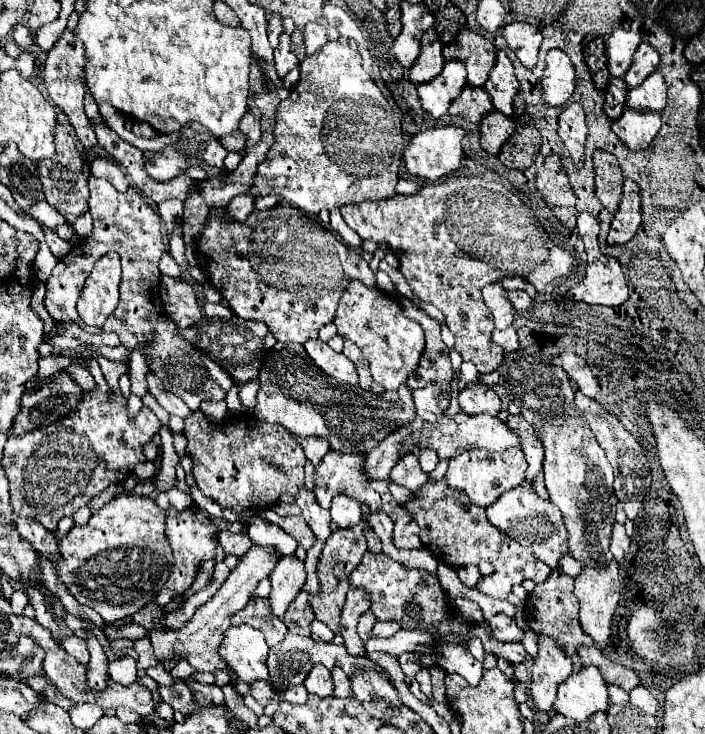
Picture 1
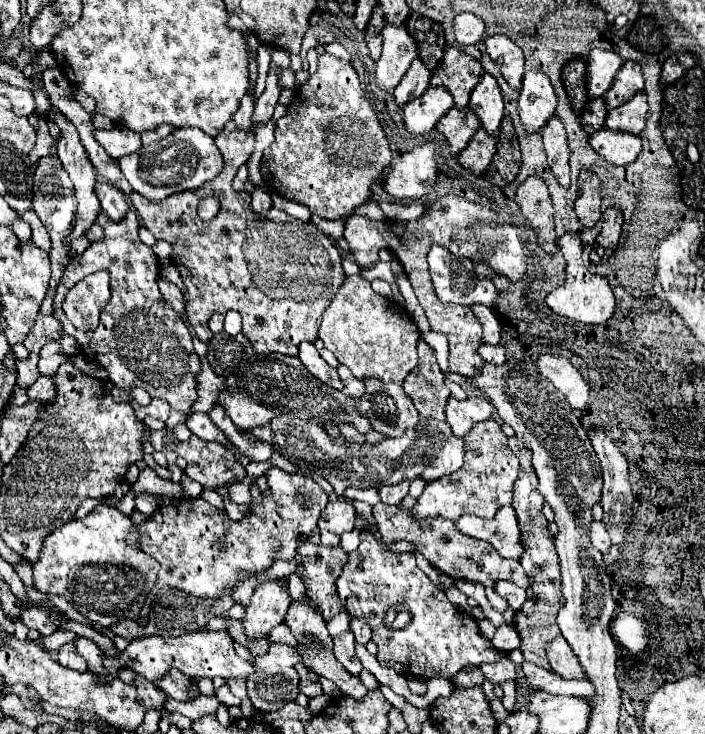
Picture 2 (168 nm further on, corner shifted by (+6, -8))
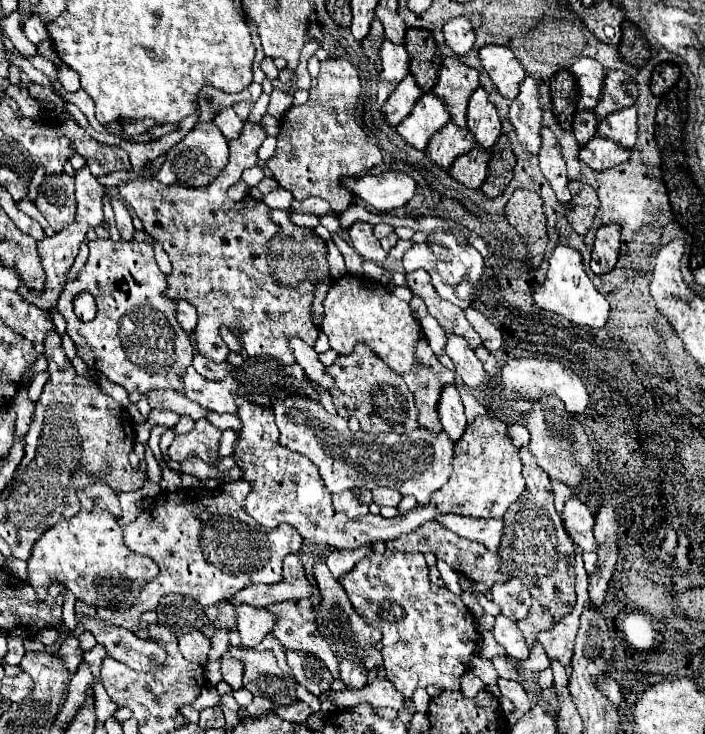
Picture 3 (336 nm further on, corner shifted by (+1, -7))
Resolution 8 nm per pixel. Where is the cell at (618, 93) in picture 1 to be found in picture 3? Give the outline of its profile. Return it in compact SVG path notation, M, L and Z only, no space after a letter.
M579 111L573 117L573 135L579 143L579 147L587 145L589 139L595 137L595 127L597 127L597 119L593 111Z

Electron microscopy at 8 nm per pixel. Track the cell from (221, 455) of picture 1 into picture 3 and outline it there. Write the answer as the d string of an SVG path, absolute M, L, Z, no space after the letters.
M199 419L199 421L195 421L195 427L189 433L177 435L173 439L173 443L167 449L167 455L179 463L183 459L187 459L189 455L197 455L205 463L217 461L219 459L219 455L217 455L219 437L221 437L219 429L215 429L205 419Z

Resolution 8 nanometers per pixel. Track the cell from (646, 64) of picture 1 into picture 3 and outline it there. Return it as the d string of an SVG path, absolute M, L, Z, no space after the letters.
M609 71L603 81L603 93L593 109L597 119L605 119L607 115L631 107L637 99L637 87L627 75L621 75L621 71Z

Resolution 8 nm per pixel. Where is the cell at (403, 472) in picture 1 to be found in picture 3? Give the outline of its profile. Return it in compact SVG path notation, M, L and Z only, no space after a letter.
M377 487L373 489L373 503L377 503L379 507L389 505L389 507L397 507L401 501L401 495L397 491L391 491L389 487Z

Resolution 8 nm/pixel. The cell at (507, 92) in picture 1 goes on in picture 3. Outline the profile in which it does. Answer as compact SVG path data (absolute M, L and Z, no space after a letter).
M481 87L469 99L467 129L473 133L475 145L481 147L483 151L491 151L501 133L501 121L497 117L497 109L487 99L487 93Z

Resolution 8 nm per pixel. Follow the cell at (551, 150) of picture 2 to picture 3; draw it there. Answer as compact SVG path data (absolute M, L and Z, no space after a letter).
M541 127L541 149L539 149L539 169L551 183L557 201L561 205L567 205L571 199L571 193L567 189L567 167L563 163L563 157L559 155L559 145L555 135L551 135L549 127Z

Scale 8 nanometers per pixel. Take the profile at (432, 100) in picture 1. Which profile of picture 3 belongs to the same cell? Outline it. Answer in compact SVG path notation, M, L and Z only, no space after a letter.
M425 93L417 99L413 111L395 127L395 131L405 139L407 145L417 151L425 151L433 133L451 121L447 107L441 99Z

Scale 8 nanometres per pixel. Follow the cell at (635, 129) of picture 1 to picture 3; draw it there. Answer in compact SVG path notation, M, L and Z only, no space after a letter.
M593 137L591 143L587 143L587 147L579 151L579 159L593 171L611 169L627 161L629 155L631 151L623 151L623 147L611 143L611 139L599 139L599 137Z

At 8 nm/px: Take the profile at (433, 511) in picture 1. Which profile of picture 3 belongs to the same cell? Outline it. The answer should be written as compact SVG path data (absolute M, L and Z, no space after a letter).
M423 523L417 531L405 535L405 537L397 537L393 541L387 541L387 547L389 549L397 549L397 551L421 551L421 553L427 553L431 551L437 559L445 561L449 567L453 567L457 573L469 577L471 581L477 581L477 583L485 583L489 589L495 585L495 583L501 583L505 581L505 577L499 573L499 557L491 551L487 551L481 543L475 543L475 541L467 541L467 539L461 539L457 537L455 533L447 531L445 527L439 527L439 523Z

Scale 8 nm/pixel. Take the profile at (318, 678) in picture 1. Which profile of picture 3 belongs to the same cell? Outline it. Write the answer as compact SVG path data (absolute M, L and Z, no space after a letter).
M285 651L287 657L287 665L293 669L297 681L307 687L313 695L321 695L323 691L327 691L333 683L333 675L329 673L327 665L317 659L315 655L309 655L305 651Z

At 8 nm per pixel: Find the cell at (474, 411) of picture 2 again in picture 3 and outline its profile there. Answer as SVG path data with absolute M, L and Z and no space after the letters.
M453 383L443 387L441 399L437 403L437 413L439 413L439 423L441 423L443 431L449 435L449 439L453 443L459 441L467 427L467 419L463 413L463 403L461 403L459 391Z

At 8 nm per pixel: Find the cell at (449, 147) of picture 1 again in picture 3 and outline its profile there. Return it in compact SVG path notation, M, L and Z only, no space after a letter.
M405 173L343 177L341 185L377 213L389 213L403 207L415 193L415 181Z

